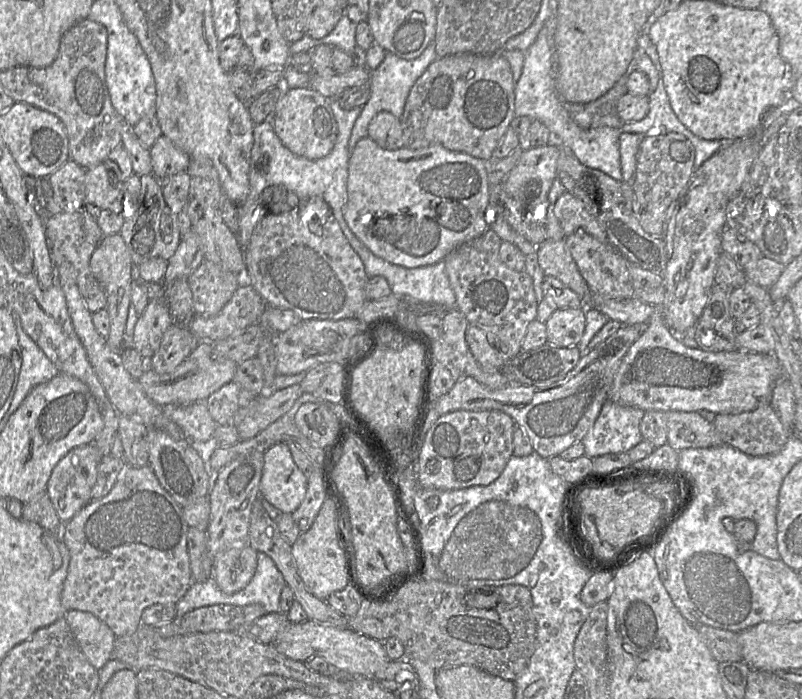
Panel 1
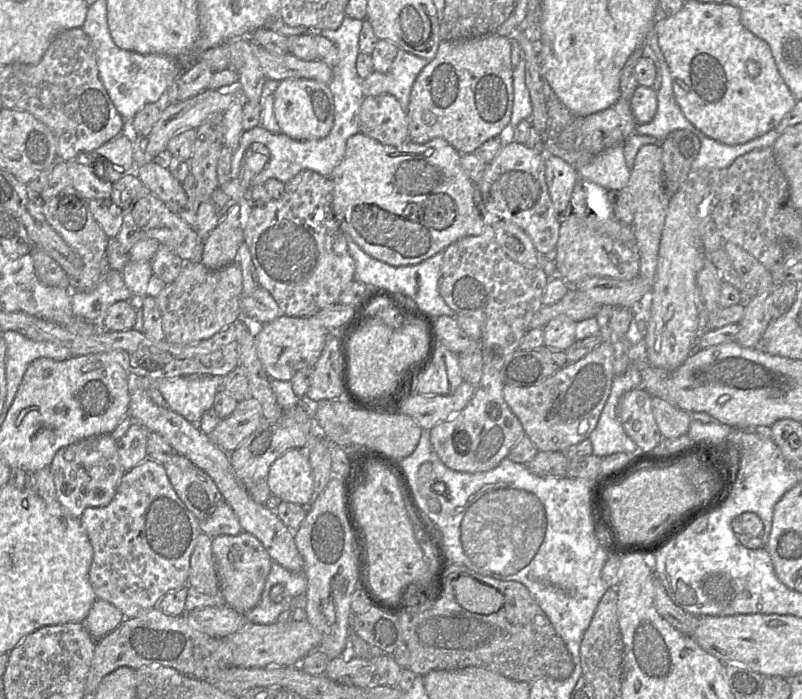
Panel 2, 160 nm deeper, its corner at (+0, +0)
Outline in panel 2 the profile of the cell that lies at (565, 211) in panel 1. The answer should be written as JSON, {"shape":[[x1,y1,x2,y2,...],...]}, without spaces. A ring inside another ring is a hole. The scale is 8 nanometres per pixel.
{"shape":[[570,213,560,215,559,238,554,250,556,273,569,285,575,286,588,277,609,277,616,280,631,280,639,275,640,261,635,246,627,246,606,235,594,232,581,224]]}

